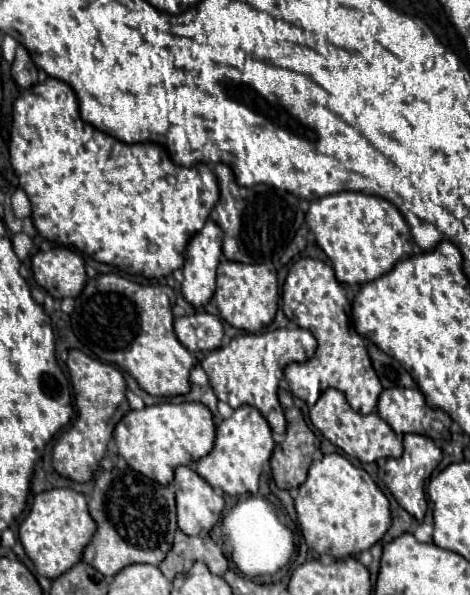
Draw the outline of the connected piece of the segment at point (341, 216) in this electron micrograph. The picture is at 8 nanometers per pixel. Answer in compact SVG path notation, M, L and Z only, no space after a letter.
M343 191L321 197L307 211L307 225L315 233L319 247L329 257L341 283L367 283L387 273L397 261L413 253L411 231L399 209L387 199Z

